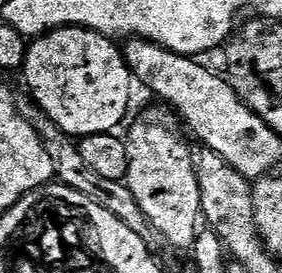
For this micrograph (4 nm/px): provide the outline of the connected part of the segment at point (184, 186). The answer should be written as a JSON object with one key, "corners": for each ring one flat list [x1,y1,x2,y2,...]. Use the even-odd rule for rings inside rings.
{"corners":[[158,106,141,112,139,120,132,125,131,132,125,135,128,149,128,173,125,182,133,197,137,197,137,205,141,205,145,217,149,217,151,224,158,229,162,242,183,251,186,247,194,248,195,236,201,230,201,189,198,188,198,175,194,169,193,147,174,131,176,112,170,106]]}

